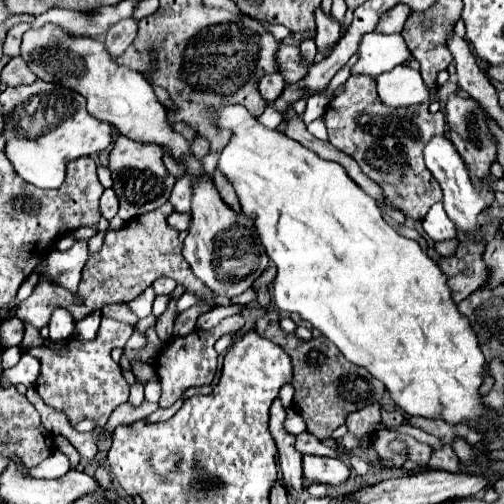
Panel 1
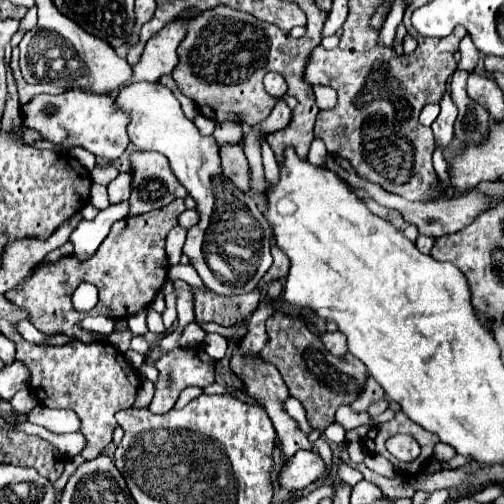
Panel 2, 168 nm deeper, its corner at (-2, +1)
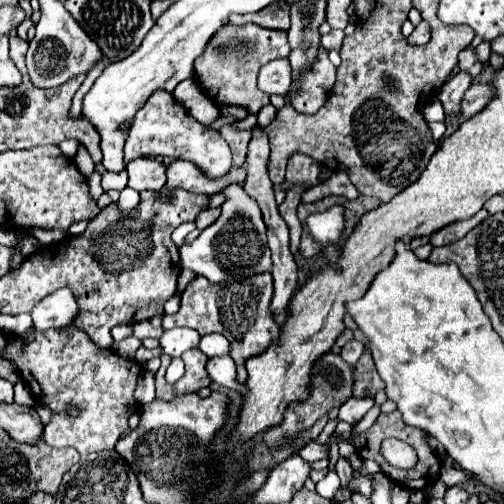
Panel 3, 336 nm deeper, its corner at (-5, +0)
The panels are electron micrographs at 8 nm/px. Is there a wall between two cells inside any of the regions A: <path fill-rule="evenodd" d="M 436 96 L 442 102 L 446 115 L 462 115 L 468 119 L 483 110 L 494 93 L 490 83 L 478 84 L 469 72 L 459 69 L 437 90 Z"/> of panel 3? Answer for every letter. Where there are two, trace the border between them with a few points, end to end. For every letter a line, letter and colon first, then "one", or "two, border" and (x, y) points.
A: two, border (473, 81), (461, 98), (458, 108), (460, 114)

